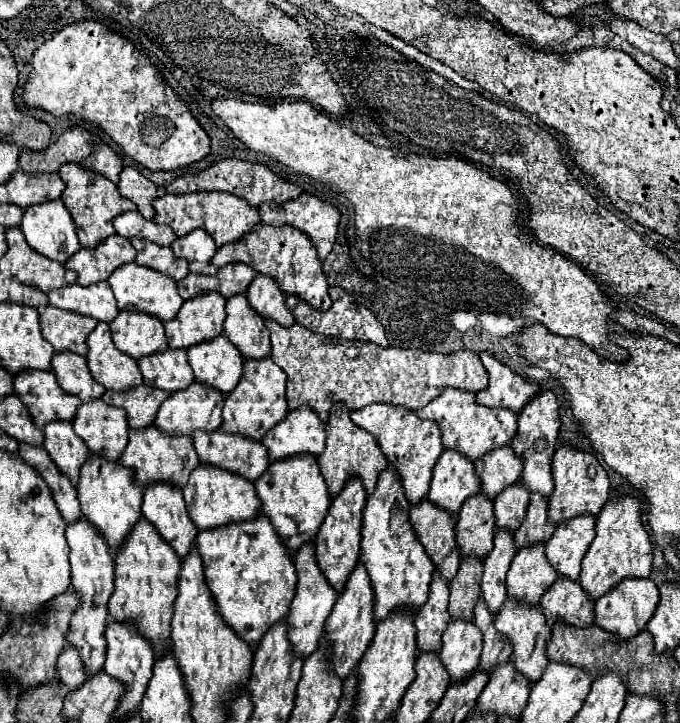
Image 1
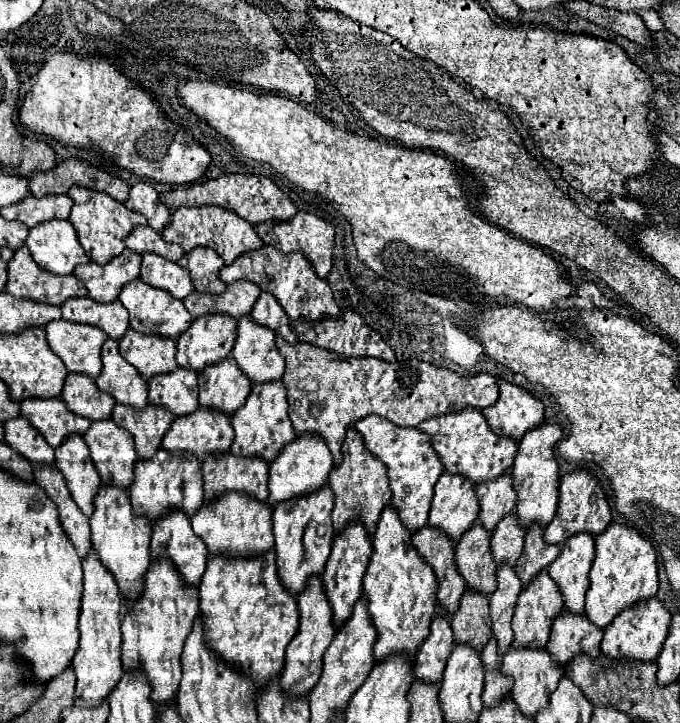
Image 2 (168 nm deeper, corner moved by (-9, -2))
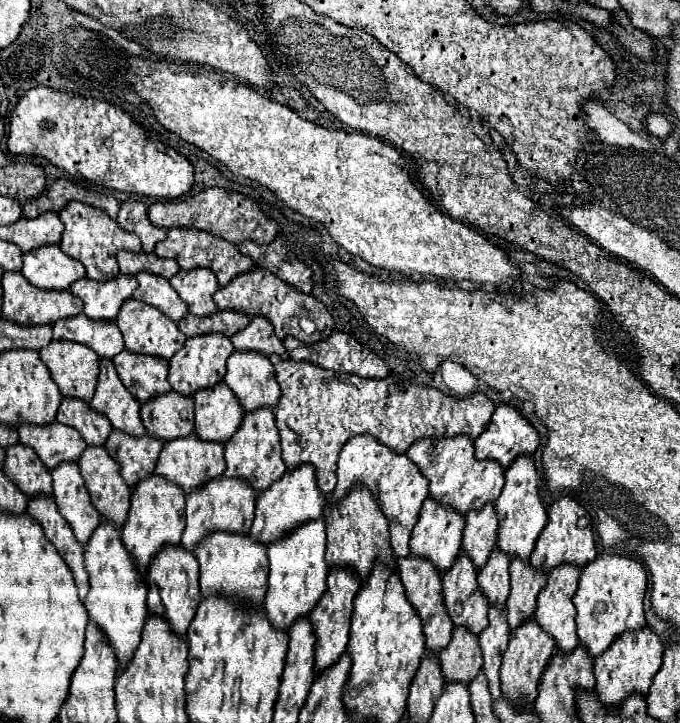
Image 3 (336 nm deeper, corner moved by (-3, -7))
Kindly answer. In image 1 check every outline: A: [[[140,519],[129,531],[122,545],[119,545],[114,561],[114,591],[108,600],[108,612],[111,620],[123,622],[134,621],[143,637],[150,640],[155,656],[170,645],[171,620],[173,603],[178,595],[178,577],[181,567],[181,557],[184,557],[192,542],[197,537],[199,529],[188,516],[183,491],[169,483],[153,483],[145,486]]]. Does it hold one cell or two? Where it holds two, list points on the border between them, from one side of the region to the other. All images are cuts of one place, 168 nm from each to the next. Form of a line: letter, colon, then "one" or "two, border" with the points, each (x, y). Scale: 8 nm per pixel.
A: two, border (142, 516), (154, 527), (180, 558)

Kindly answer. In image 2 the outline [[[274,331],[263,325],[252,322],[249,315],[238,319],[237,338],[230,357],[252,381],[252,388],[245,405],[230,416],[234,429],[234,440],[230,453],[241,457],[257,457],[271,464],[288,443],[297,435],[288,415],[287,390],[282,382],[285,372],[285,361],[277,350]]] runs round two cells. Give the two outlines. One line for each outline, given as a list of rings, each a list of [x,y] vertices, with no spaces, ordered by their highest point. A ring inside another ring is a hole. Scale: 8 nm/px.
[[[249,315],[238,319],[237,338],[230,357],[252,384],[282,380],[285,361],[277,350],[274,331],[252,322]]]
[[[282,380],[252,384],[245,405],[230,416],[234,429],[234,440],[230,453],[241,457],[257,457],[271,464],[288,443],[297,435],[288,415],[287,390]]]

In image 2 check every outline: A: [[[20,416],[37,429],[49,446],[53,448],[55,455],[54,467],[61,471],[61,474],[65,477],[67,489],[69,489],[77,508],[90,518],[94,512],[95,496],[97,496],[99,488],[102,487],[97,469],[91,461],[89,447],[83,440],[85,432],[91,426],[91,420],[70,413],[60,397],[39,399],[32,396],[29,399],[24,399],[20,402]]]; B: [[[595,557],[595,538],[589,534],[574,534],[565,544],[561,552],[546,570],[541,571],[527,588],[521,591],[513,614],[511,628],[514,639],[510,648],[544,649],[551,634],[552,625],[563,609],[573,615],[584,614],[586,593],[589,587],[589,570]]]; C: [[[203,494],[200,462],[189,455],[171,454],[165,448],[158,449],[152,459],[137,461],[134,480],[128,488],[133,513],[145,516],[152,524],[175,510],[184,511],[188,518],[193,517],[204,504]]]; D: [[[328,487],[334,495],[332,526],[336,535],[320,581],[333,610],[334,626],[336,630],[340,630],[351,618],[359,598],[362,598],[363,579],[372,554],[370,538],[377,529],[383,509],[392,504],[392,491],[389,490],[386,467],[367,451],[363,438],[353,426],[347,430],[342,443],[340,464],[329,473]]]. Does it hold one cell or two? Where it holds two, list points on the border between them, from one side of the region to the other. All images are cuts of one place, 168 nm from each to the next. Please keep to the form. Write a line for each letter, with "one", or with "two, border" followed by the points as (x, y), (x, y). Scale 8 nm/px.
A: two, border (82, 436), (71, 434), (54, 450)
B: two, border (547, 569), (546, 573), (554, 581), (564, 608)
C: one
D: two, border (336, 534), (351, 522), (358, 521), (370, 537)

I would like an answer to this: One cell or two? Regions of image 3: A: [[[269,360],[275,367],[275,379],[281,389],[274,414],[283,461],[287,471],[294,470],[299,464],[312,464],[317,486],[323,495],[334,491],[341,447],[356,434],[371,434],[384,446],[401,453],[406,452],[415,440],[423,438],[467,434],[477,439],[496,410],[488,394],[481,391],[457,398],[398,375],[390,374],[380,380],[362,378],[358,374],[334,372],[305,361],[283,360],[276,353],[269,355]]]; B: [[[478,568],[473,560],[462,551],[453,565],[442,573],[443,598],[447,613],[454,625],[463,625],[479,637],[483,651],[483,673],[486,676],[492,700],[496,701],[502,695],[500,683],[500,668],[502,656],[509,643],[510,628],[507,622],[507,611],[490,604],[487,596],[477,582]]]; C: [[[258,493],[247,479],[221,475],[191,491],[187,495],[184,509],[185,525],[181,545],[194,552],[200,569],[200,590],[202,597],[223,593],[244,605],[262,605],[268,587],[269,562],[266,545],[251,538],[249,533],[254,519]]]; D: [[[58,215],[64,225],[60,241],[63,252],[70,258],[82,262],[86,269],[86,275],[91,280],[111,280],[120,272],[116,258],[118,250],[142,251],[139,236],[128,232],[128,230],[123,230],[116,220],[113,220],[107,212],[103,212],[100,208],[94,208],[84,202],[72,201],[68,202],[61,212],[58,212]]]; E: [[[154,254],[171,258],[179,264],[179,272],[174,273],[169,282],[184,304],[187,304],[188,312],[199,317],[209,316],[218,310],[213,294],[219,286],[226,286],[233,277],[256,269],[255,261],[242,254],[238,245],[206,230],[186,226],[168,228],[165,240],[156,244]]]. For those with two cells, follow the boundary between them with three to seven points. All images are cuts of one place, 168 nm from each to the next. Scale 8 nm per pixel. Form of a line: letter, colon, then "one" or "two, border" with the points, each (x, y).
A: one
B: two, border (490, 604), (487, 611), (487, 624), (478, 634)
C: two, border (248, 532), (209, 531), (195, 545), (194, 551)
D: one
E: two, border (180, 269), (191, 269), (200, 266), (208, 267), (214, 273), (219, 285)

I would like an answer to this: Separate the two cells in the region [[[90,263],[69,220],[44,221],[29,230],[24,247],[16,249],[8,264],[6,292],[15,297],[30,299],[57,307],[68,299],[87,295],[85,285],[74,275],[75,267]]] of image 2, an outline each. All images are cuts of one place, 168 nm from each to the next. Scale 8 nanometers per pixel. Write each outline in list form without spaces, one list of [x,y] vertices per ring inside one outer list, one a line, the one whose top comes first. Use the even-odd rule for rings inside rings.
[[[52,219],[33,227],[29,230],[24,246],[28,247],[35,264],[53,275],[74,274],[75,267],[90,263],[89,256],[81,247],[77,233],[69,220]]]
[[[27,246],[16,249],[9,261],[6,292],[15,297],[57,307],[63,306],[68,299],[82,298],[87,295],[85,285],[74,274],[53,275],[37,266]]]

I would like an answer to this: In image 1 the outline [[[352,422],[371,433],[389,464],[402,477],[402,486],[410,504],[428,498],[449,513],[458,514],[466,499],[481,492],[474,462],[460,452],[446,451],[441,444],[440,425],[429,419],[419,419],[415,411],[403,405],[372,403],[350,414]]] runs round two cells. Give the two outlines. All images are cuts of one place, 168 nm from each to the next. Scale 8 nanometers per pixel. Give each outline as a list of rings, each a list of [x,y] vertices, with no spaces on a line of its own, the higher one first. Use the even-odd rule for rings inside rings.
[[[372,403],[361,409],[355,409],[350,414],[352,422],[371,433],[381,447],[389,464],[402,477],[402,486],[410,504],[418,504],[428,496],[432,472],[440,454],[446,451],[441,444],[440,425],[429,419],[419,419],[415,411],[403,405],[388,403]]]
[[[455,451],[440,454],[432,472],[427,498],[449,513],[458,514],[466,499],[481,492],[474,462]]]

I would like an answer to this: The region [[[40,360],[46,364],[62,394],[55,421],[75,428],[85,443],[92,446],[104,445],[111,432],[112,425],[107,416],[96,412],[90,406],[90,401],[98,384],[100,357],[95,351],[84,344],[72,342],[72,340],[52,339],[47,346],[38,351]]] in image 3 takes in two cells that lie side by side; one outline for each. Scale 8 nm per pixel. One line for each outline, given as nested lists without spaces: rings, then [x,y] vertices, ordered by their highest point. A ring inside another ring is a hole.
[[[52,339],[47,346],[40,348],[38,354],[40,360],[49,368],[51,377],[59,386],[62,397],[81,398],[90,403],[98,384],[100,366],[100,357],[95,351],[91,351],[91,348],[84,344],[72,342],[72,340]]]
[[[62,397],[55,421],[75,428],[85,443],[92,446],[104,445],[112,429],[107,416],[93,410],[90,403],[81,398]]]

